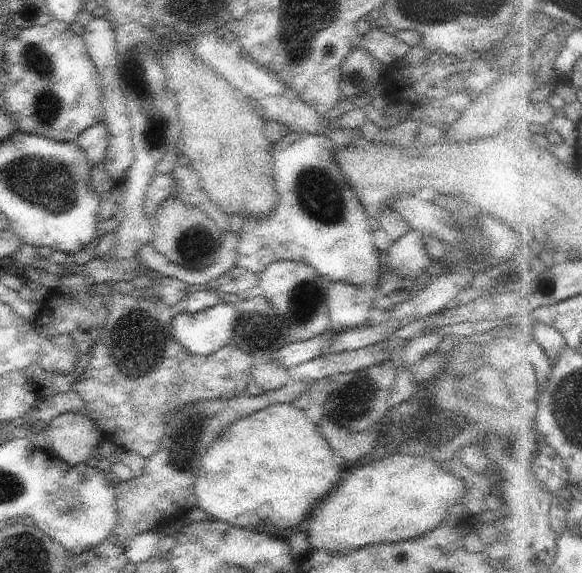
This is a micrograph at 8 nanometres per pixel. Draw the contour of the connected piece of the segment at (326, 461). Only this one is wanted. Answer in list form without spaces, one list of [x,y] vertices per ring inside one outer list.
[[[293,402],[276,403],[237,420],[219,435],[203,456],[194,491],[198,507],[212,519],[242,528],[270,525],[285,531],[308,519],[315,501],[334,490],[342,482],[345,473],[318,424]]]

